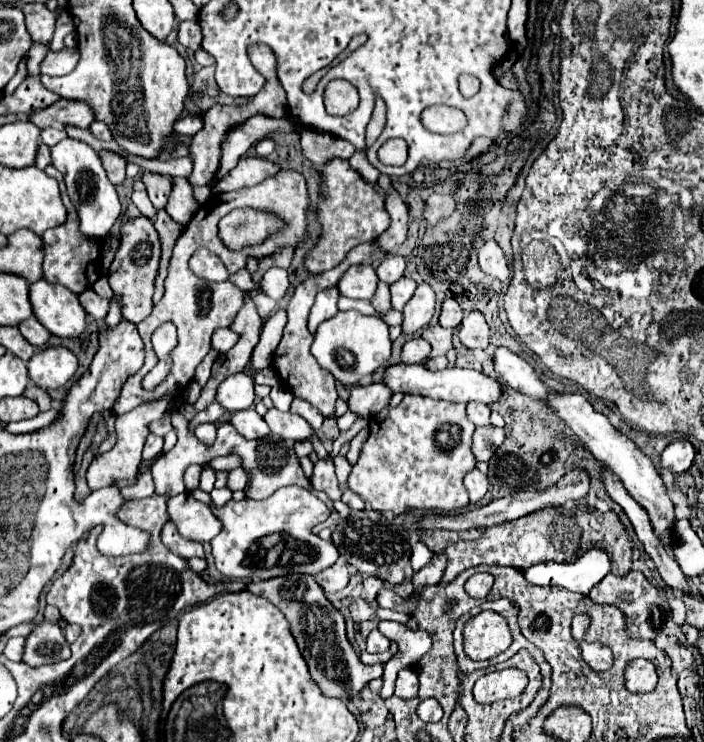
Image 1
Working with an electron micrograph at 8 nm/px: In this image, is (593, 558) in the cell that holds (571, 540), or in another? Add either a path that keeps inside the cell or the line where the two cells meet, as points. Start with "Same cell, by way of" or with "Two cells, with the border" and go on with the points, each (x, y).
Two cells, with the border (523, 570), (546, 561), (571, 563), (578, 560), (588, 549), (596, 546), (605, 549), (606, 553), (609, 553), (611, 572)

